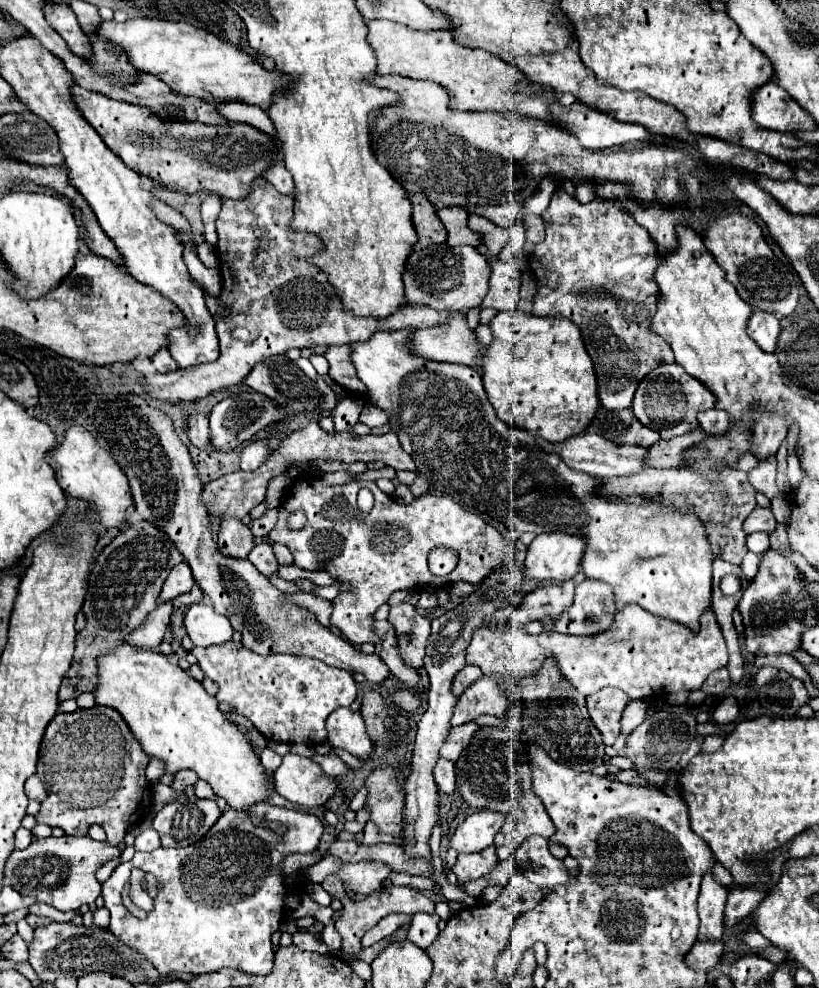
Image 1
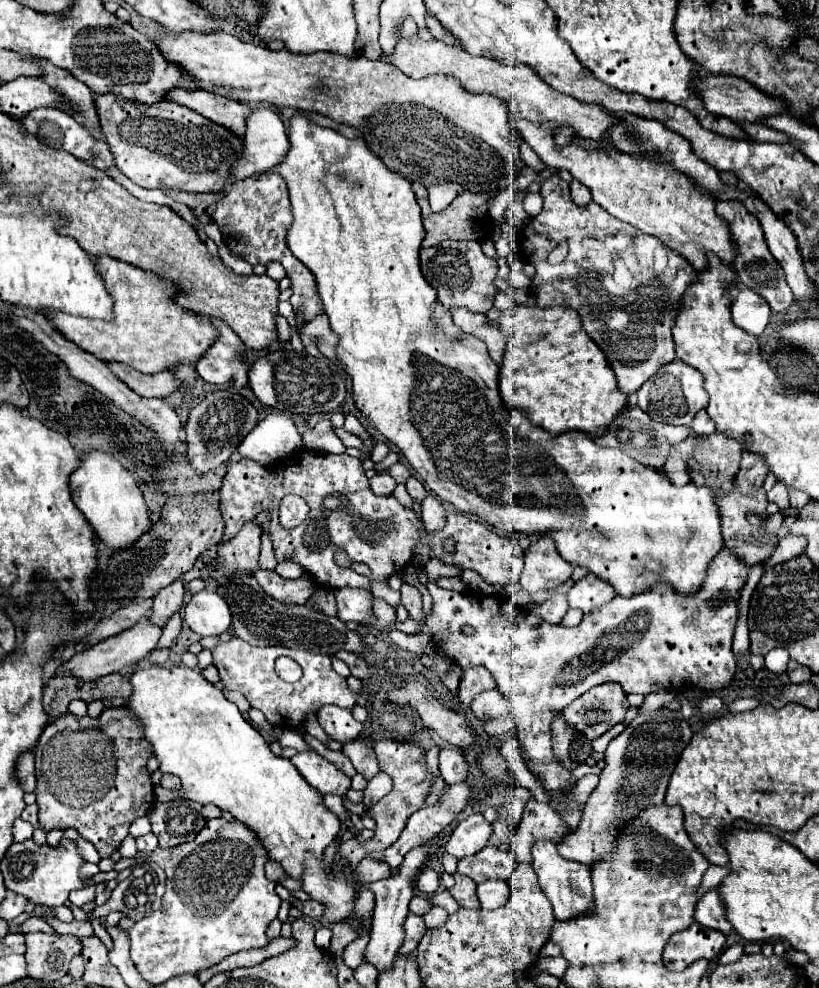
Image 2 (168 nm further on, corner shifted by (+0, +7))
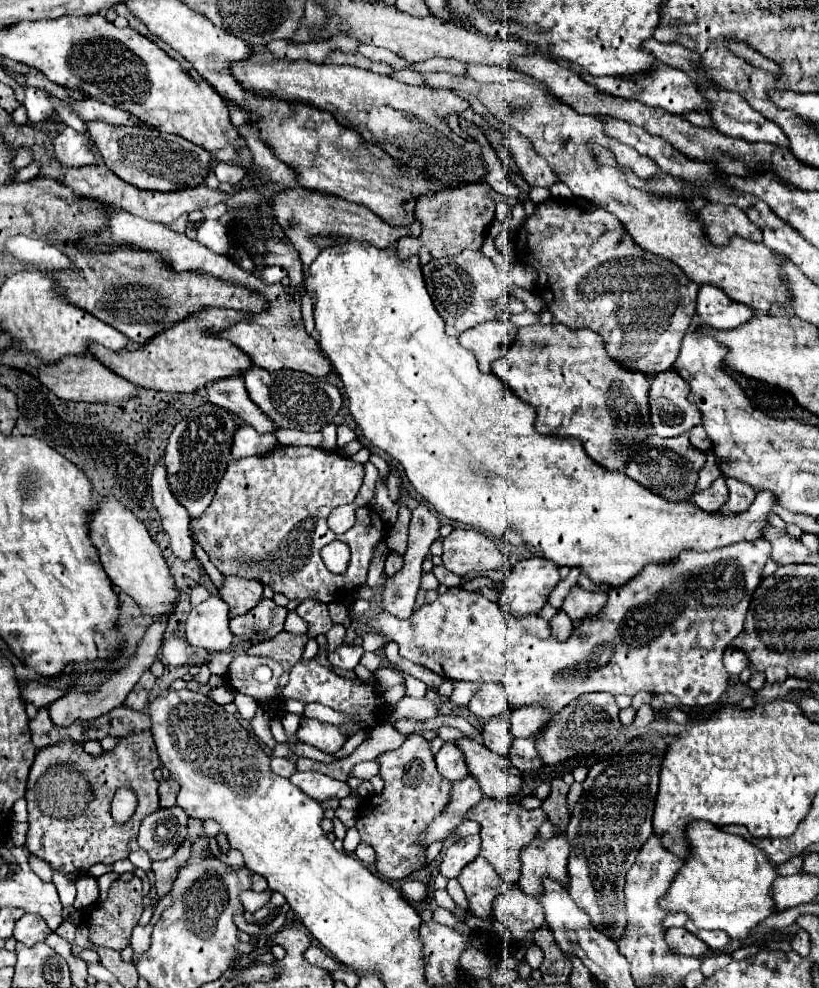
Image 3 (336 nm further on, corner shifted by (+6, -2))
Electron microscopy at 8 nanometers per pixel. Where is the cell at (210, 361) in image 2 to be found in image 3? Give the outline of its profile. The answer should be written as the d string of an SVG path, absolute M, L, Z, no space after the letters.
M229 377L207 385L209 401L217 407L227 409L229 413L237 415L245 423L249 423L257 433L275 433L277 425L253 403L245 391L241 377Z

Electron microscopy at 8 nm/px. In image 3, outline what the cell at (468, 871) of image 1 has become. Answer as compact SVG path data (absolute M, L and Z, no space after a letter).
M477 857L467 867L463 867L459 883L467 895L469 911L479 919L487 919L491 915L493 899L507 889L507 883L483 857Z

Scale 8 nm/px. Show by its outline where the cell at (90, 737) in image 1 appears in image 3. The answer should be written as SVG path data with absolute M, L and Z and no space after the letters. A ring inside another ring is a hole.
M149 731L119 739L117 749L111 753L105 753L99 759L89 757L89 755L85 759L85 757L81 757L81 753L85 755L81 745L77 745L77 743L59 743L59 745L41 749L31 767L29 781L27 781L27 795L25 795L25 799L29 803L29 819L27 819L29 831L27 831L27 843L25 843L27 851L31 855L43 859L45 863L49 863L53 871L79 873L79 875L87 873L91 865L97 865L97 863L111 865L129 855L127 843L137 837L141 819L159 809L159 795L157 795L159 783L155 781L153 771L161 765ZM119 787L131 787L139 795L139 807L137 807L135 815L131 817L131 821L127 821L125 825L117 825L111 819L111 811L109 811L111 799Z

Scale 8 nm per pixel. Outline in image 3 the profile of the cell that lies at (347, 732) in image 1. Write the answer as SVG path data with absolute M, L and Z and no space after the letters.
M307 717L301 719L301 725L297 729L297 739L301 743L313 745L323 753L335 753L347 741L335 725L329 725L317 719L307 719Z

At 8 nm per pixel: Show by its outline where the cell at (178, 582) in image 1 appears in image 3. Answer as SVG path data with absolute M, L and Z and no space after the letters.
M157 619L155 623L149 625L145 637L139 641L139 647L137 647L137 655L129 659L127 667L117 671L117 673L109 673L105 683L101 683L99 691L91 693L91 695L85 695L85 693L77 693L77 691L69 691L65 693L63 697L59 697L59 701L53 701L49 705L49 713L51 713L51 721L55 721L55 725L59 727L69 727L75 719L81 719L81 721L87 721L87 719L93 719L93 717L101 717L103 713L115 709L115 705L123 705L123 701L127 699L129 691L133 689L133 685L139 681L139 677L151 667L151 663L157 659L157 651L161 647L161 639L163 639L163 631L167 627L167 621L165 619Z

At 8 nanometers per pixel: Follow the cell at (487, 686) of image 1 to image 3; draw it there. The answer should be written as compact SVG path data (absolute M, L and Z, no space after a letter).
M493 717L485 723L483 727L483 745L501 755L501 757L509 757L511 755L511 747L513 747L513 733L511 733L511 725L509 725L509 717Z

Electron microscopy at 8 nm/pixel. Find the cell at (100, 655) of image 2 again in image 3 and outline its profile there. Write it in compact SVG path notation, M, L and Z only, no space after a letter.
M31 681L27 683L23 689L21 689L21 699L25 703L33 703L37 709L41 707L47 707L51 705L55 699L59 699L61 695L65 695L61 689L55 689L55 687L47 687L39 681Z

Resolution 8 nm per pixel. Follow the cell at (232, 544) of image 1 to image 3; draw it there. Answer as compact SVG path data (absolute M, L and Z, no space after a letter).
M231 575L225 577L225 585L219 589L219 595L229 605L229 617L239 617L255 609L263 599L263 585Z

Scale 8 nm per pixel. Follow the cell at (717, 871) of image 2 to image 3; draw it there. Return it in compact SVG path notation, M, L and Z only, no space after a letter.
M671 913L663 919L663 929L669 929L669 927L683 927L687 923L687 915L685 913Z

